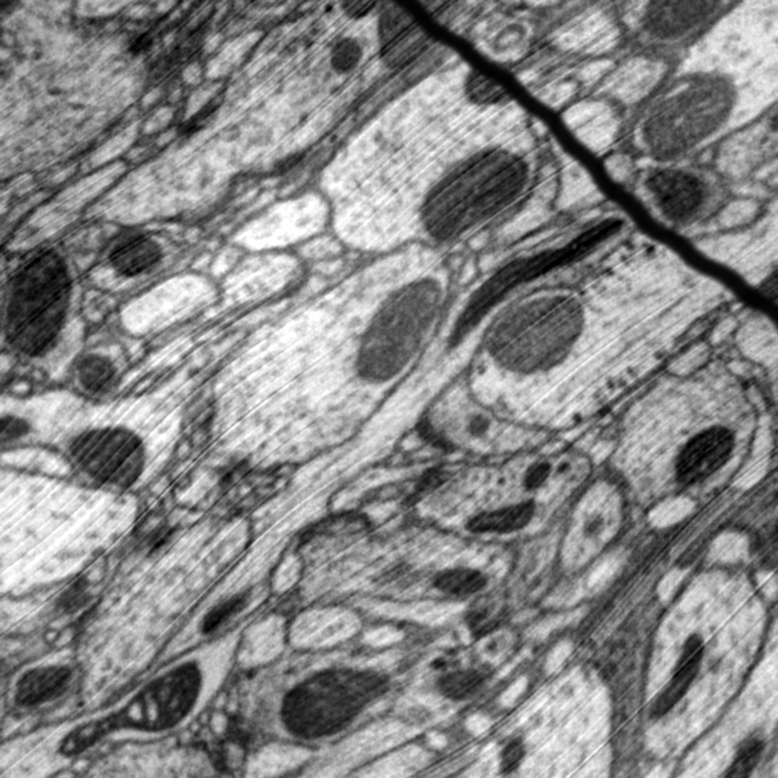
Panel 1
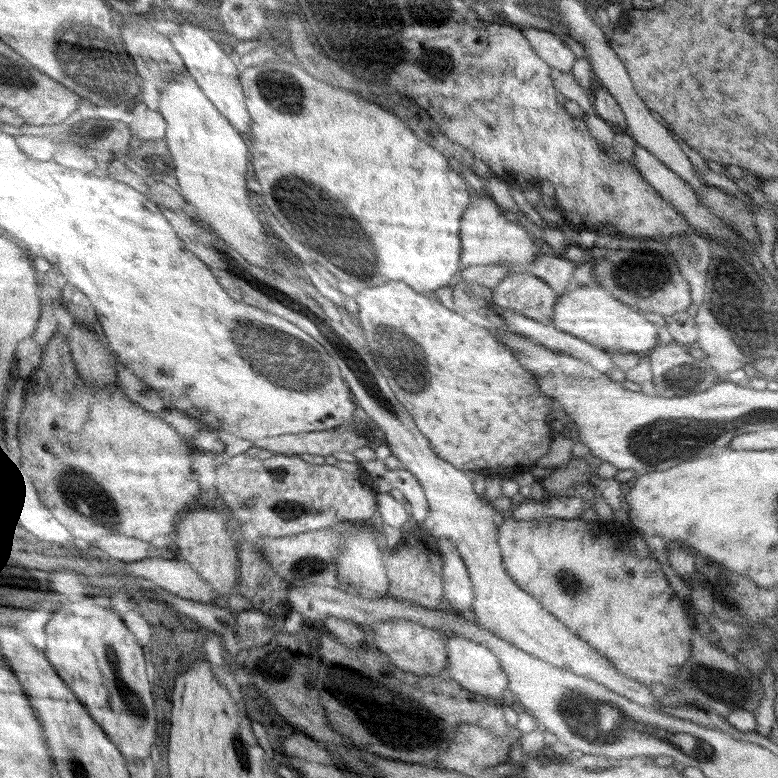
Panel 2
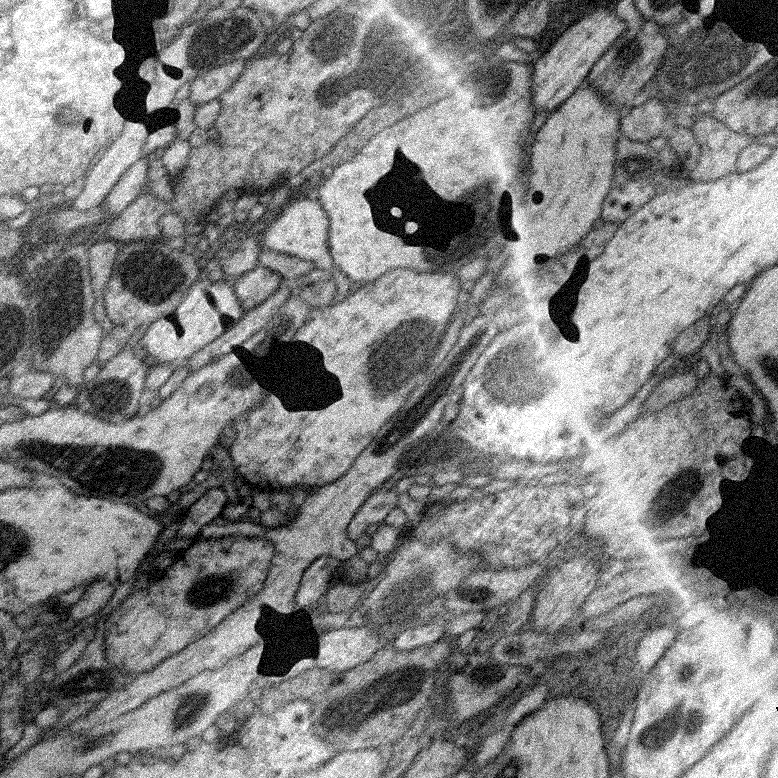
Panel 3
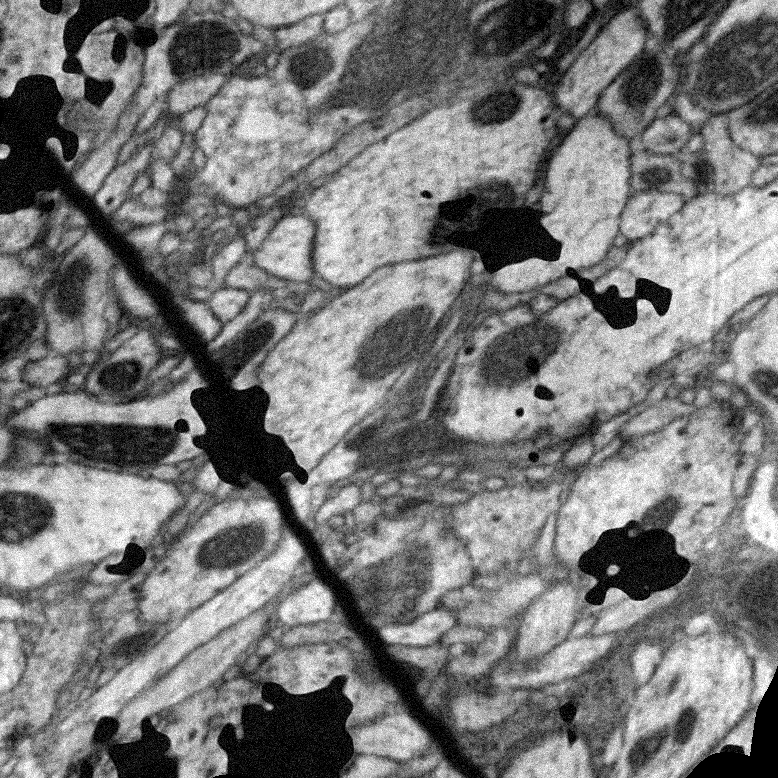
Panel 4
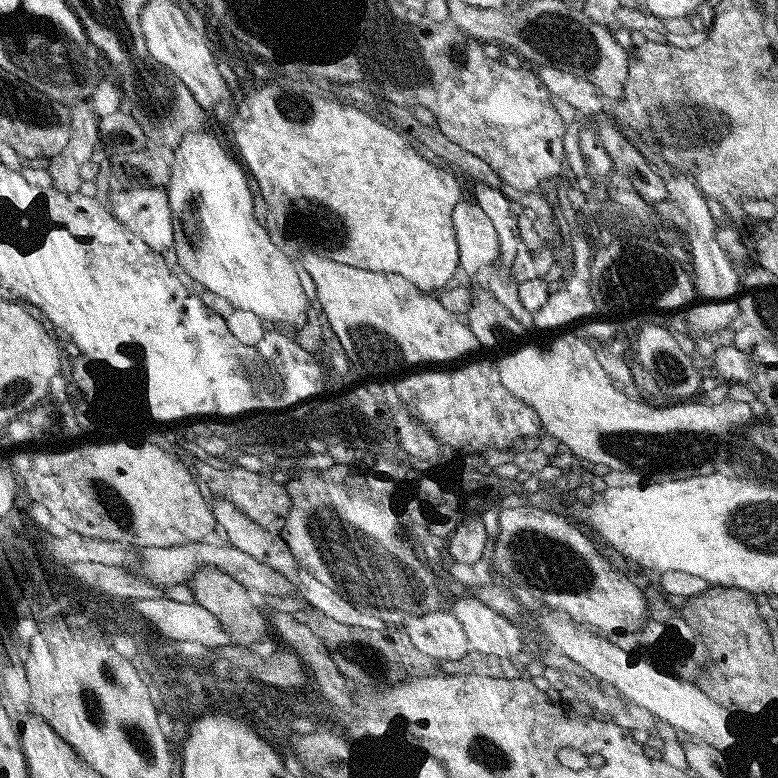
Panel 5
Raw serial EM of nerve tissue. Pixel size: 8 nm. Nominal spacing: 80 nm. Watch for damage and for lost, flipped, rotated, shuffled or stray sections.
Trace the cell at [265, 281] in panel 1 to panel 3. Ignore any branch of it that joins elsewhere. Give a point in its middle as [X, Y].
[256, 285]

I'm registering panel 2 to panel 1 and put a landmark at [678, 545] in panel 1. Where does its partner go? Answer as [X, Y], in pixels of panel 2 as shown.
[116, 573]

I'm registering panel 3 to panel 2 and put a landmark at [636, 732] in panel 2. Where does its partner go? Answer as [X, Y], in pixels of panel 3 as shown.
[146, 726]

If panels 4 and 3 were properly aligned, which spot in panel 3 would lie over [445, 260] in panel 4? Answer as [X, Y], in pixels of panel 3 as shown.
[443, 273]

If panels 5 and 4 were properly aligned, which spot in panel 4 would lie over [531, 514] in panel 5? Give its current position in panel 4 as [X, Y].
[253, 503]

